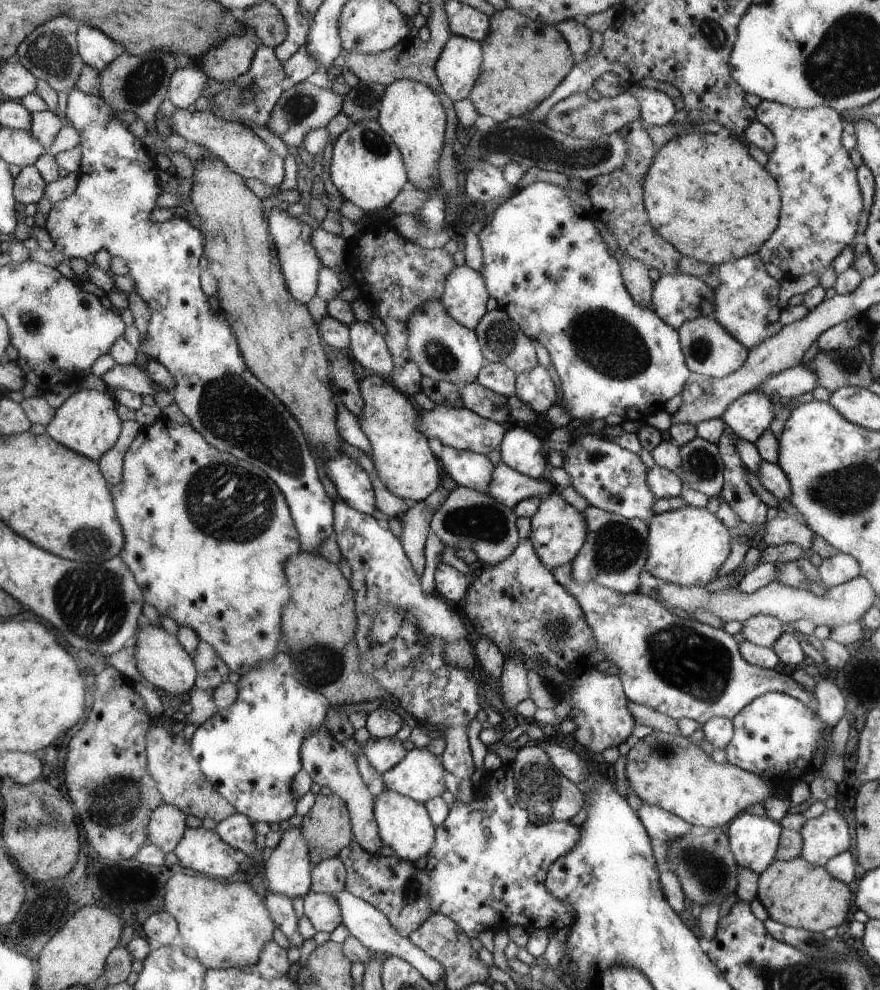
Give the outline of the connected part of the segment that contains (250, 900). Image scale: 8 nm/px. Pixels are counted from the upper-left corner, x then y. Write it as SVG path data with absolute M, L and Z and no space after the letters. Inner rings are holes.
M177 873L168 880L166 884L165 893L165 903L164 911L168 914L171 914L178 923L179 934L180 934L180 943L186 945L194 954L196 958L200 959L200 962L204 963L204 966L208 969L221 969L228 967L245 967L252 966L258 962L258 958L261 957L261 954L264 954L265 946L267 943L270 943L272 940L272 932L274 932L274 924L272 920L268 918L268 910L264 908L265 904L262 904L262 898L258 896L258 892L254 890L254 887L250 884L220 884L219 881L214 880L214 878L206 878L206 876L194 876L194 874L184 874Z

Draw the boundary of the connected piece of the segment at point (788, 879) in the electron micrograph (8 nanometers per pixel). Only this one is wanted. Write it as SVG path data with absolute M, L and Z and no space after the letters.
M800 856L789 861L778 859L772 861L772 864L762 874L759 874L757 899L764 905L772 920L789 927L822 933L827 928L833 926L837 928L842 922L846 922L846 916L850 912L852 892L847 883L836 879L826 867L813 865Z

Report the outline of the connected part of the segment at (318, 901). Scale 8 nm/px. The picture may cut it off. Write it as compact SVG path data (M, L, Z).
M310 890L304 897L303 914L316 931L331 933L343 924L337 898L328 893L315 893Z

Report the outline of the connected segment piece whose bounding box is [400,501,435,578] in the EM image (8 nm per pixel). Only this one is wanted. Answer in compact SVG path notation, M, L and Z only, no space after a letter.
M426 501L410 503L410 508L405 512L402 522L403 546L410 556L416 574L422 576L425 569L425 544L432 535L430 521L435 511L435 506Z

